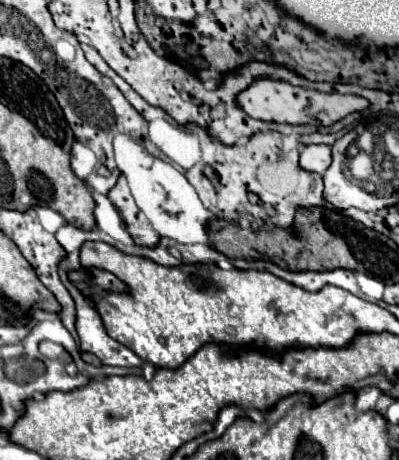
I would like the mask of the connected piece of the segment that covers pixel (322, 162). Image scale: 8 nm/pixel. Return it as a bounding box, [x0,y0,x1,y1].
[300,145,332,173]

